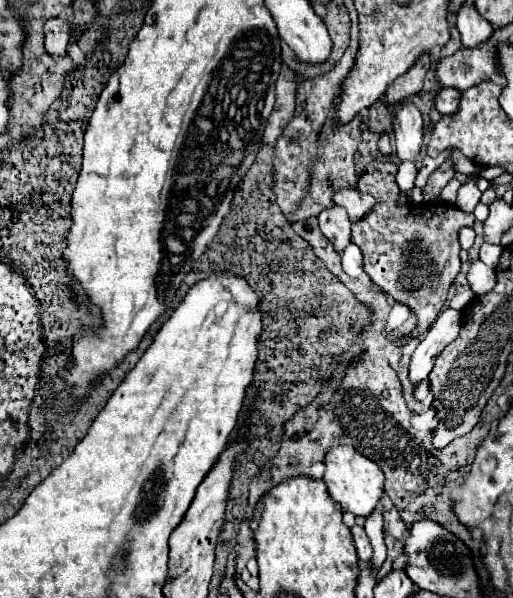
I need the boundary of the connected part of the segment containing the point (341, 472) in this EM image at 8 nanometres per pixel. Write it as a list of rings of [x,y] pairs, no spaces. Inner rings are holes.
[[[334,446],[326,452],[324,466],[324,482],[328,486],[328,494],[342,506],[342,510],[356,516],[368,516],[376,508],[378,500],[384,494],[384,472],[378,468],[376,462],[358,454],[358,450],[354,450],[352,446]]]

